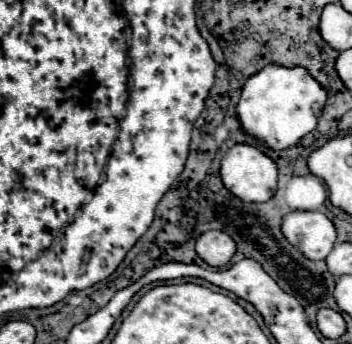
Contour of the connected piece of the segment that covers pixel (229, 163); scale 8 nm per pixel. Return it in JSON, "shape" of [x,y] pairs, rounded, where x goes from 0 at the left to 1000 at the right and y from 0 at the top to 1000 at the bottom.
{"shape":[[[673,416],[639,445],[628,468],[628,520],[634,520],[634,538],[679,578],[707,590],[747,590],[747,584],[764,584],[787,555],[787,480],[724,422]]]}

